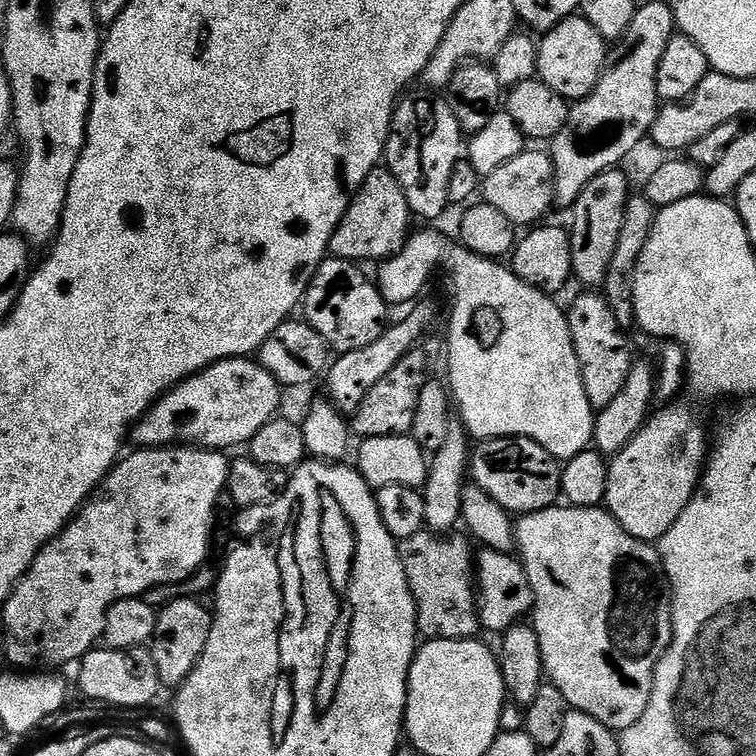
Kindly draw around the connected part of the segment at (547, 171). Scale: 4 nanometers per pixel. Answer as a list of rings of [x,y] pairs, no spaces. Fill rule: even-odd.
[[[526,150],[522,154],[518,154],[518,158],[510,158],[510,162],[506,162],[506,166],[498,166],[498,170],[494,170],[494,174],[483,177],[483,203],[494,206],[494,210],[500,211],[503,216],[510,218],[512,224],[517,226],[539,225],[547,217],[544,215],[554,208],[555,173],[552,157],[547,151]]]

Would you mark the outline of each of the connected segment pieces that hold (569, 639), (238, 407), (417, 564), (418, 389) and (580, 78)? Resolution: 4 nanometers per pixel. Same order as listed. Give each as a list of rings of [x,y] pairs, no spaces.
[[[553,506],[537,512],[525,512],[514,524],[518,559],[523,564],[532,587],[534,607],[530,613],[530,623],[538,634],[545,677],[555,684],[558,690],[562,690],[562,698],[566,698],[569,709],[585,712],[587,716],[594,718],[614,734],[619,734],[630,726],[634,726],[634,722],[638,722],[638,718],[642,718],[642,714],[646,714],[646,706],[650,706],[650,694],[654,686],[656,667],[672,641],[672,590],[668,586],[667,576],[664,575],[664,563],[660,561],[659,551],[651,543],[631,536],[612,517],[611,512],[603,507],[560,507]]]
[[[234,356],[230,360],[220,360],[218,363],[210,365],[209,368],[204,368],[201,372],[195,372],[194,375],[187,376],[182,383],[174,385],[169,392],[165,392],[164,395],[152,405],[152,409],[139,420],[135,428],[132,429],[130,436],[133,441],[136,439],[137,442],[140,443],[137,445],[139,445],[141,449],[166,448],[169,446],[195,446],[213,450],[229,450],[228,448],[236,448],[239,444],[241,447],[247,445],[248,441],[254,438],[254,434],[258,434],[258,430],[262,430],[262,426],[266,426],[266,422],[277,419],[279,412],[276,411],[280,408],[280,392],[282,393],[282,386],[255,359]]]
[[[425,530],[398,544],[400,561],[406,570],[408,585],[416,603],[416,627],[419,635],[428,640],[471,640],[477,635],[476,631],[479,633],[482,628],[478,607],[478,580],[474,575],[473,545],[463,535],[456,535],[433,534]]]
[[[432,338],[425,339],[419,346],[413,348],[394,370],[366,398],[362,398],[362,406],[354,413],[350,420],[350,428],[357,437],[369,440],[383,436],[407,436],[414,426],[414,410],[418,410],[418,398],[422,395],[422,386],[433,375],[432,363],[436,360],[436,344]]]
[[[570,15],[539,37],[536,75],[550,86],[550,90],[554,90],[554,94],[562,94],[564,100],[581,100],[596,89],[609,59],[608,48],[602,34],[598,34],[583,15]]]

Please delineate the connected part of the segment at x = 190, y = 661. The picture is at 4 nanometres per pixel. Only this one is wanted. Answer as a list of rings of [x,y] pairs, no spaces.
[[[181,598],[170,602],[156,613],[156,633],[150,641],[150,651],[154,658],[154,666],[158,666],[158,678],[165,689],[179,689],[181,684],[190,678],[198,658],[206,650],[206,642],[210,642],[213,613],[199,604],[199,599]]]

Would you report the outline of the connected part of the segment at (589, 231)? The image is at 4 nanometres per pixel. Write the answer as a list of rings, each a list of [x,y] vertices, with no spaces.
[[[623,167],[607,168],[576,200],[571,209],[572,224],[572,275],[584,286],[603,285],[606,274],[610,270],[610,258],[614,258],[614,250],[618,247],[618,234],[622,234],[622,218],[626,214],[626,206],[630,189],[628,176]]]

